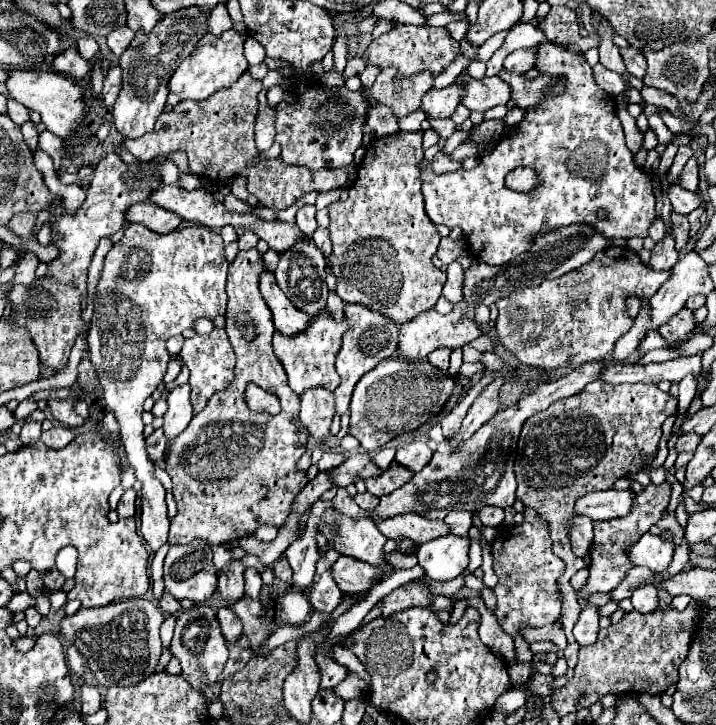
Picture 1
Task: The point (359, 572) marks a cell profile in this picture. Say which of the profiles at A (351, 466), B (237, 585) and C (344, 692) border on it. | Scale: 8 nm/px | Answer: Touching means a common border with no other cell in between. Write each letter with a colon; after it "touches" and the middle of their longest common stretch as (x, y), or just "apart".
A: apart
B: apart
C: apart

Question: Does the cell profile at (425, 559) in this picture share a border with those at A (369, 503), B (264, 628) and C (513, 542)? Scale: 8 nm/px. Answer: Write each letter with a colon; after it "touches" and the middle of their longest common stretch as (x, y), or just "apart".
A: apart
B: apart
C: apart

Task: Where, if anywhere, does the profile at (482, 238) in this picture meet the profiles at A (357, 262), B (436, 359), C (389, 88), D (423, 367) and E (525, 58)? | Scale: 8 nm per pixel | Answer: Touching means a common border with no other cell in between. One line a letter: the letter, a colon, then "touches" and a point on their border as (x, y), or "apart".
A: touches (422, 196)
B: apart
C: apart
D: apart
E: touches (533, 56)

